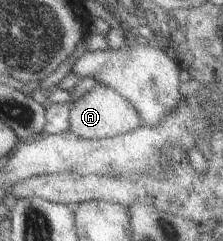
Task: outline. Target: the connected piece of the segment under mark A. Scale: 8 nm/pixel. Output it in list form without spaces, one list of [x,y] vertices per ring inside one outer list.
[[[96,83],[70,105],[67,130],[78,138],[88,140],[110,138],[120,136],[139,126],[140,117],[134,107],[121,94],[103,84]]]

